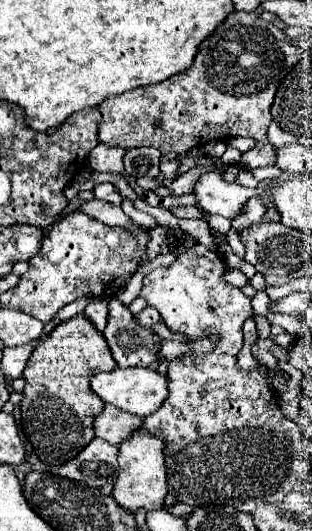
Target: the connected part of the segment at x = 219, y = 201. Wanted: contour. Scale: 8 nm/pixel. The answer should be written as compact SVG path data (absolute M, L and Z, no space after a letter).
M210 172L210 174L202 176L202 180L198 180L194 196L210 214L220 214L220 216L232 220L234 216L242 214L242 208L246 206L250 196L260 195L271 183L271 180L265 179L260 181L255 189L250 190L236 182L230 184L230 182L222 180L218 176L218 172Z

